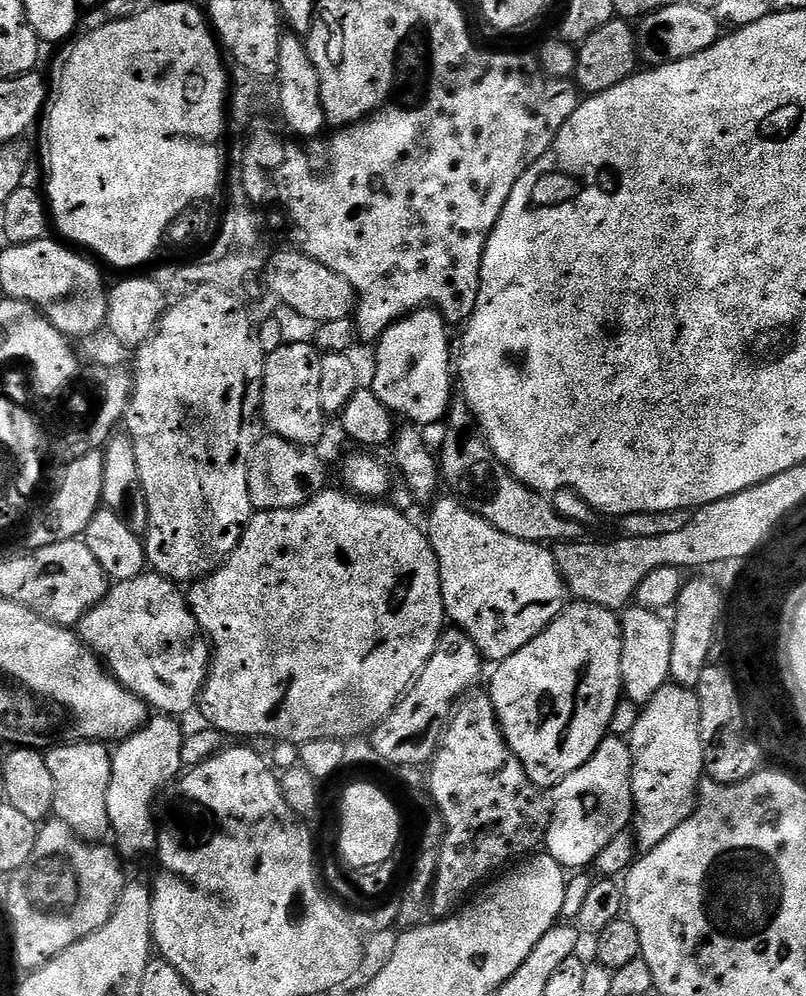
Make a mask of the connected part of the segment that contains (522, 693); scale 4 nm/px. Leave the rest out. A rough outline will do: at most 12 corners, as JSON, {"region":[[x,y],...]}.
{"region":[[572,602],[486,685],[537,789],[609,735],[619,615]]}

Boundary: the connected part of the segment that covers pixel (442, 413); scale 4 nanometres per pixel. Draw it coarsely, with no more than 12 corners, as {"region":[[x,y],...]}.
{"region":[[417,308],[375,341],[372,392],[409,425],[454,400],[450,328]]}

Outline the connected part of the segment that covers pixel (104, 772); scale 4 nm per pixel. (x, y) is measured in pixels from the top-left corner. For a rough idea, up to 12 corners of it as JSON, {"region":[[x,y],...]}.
{"region":[[95,740],[46,752],[55,819],[75,836],[109,835],[113,753]]}

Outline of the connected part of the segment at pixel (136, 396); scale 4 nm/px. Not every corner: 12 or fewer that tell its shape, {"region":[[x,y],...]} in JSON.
{"region":[[194,287],[135,349],[122,420],[147,567],[216,571],[254,514],[265,353]]}

